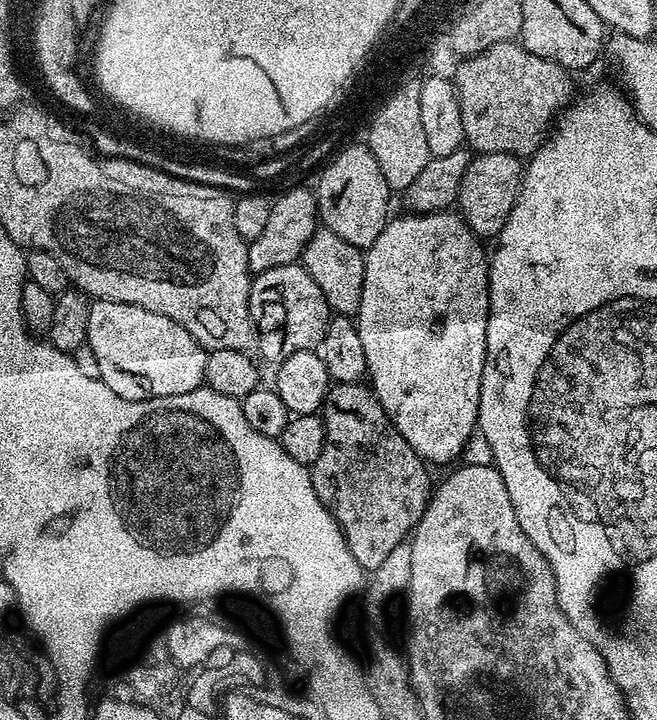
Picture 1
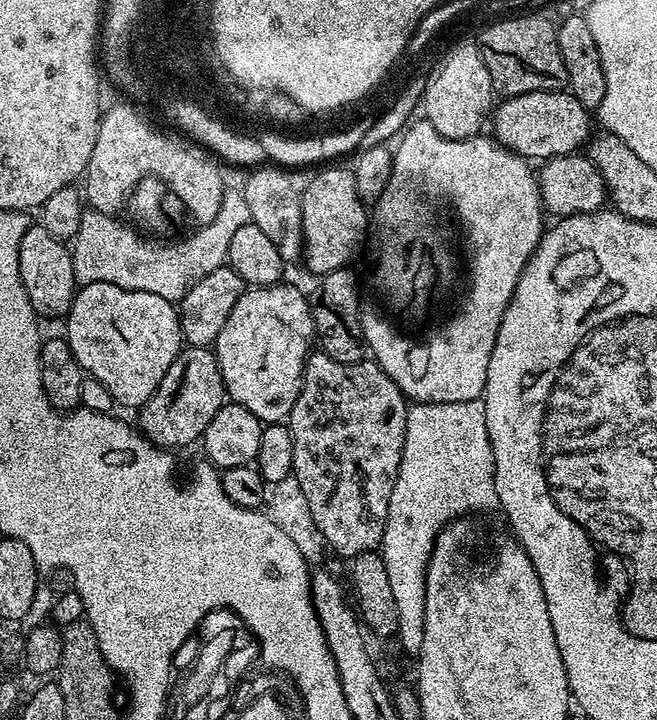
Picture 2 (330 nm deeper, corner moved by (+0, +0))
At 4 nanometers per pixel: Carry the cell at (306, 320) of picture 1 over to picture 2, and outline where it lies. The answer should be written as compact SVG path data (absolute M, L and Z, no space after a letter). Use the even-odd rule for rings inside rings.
M281 282L265 288L245 287L226 318L226 326L218 330L214 345L227 399L246 406L263 425L287 421L300 393L304 362L313 351L315 335L309 297L294 285Z

